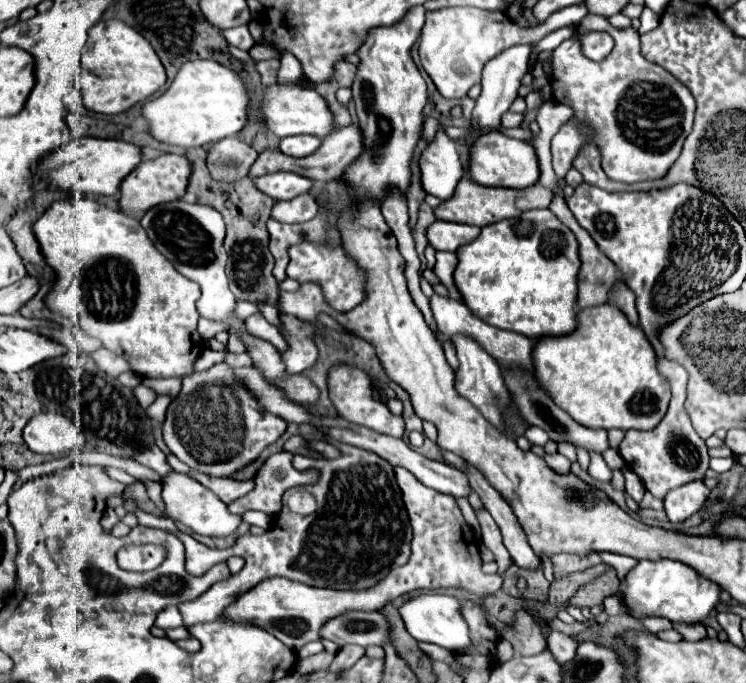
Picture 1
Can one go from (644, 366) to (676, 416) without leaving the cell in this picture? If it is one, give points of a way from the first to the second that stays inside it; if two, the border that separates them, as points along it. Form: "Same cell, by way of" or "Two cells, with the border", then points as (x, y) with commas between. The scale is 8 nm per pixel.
Two cells, with the border (626, 431), (630, 429), (652, 430), (657, 427), (657, 424), (661, 422), (667, 413), (671, 391), (668, 387), (668, 382), (657, 370), (658, 360)

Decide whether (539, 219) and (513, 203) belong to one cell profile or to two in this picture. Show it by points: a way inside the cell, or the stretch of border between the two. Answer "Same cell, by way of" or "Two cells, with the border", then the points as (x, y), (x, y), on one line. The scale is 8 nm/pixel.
Two cells, with the border (482, 227), (506, 220), (507, 218), (516, 218), (529, 210), (549, 207)

